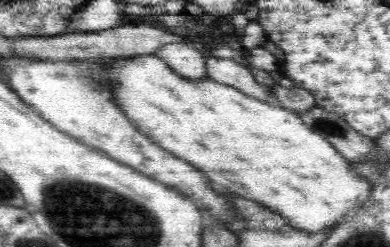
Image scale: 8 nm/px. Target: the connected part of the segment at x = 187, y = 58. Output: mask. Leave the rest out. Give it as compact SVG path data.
M179 39L178 43L167 43L157 51L157 55L177 75L183 75L186 79L199 80L208 77L205 58L193 47L190 40Z

